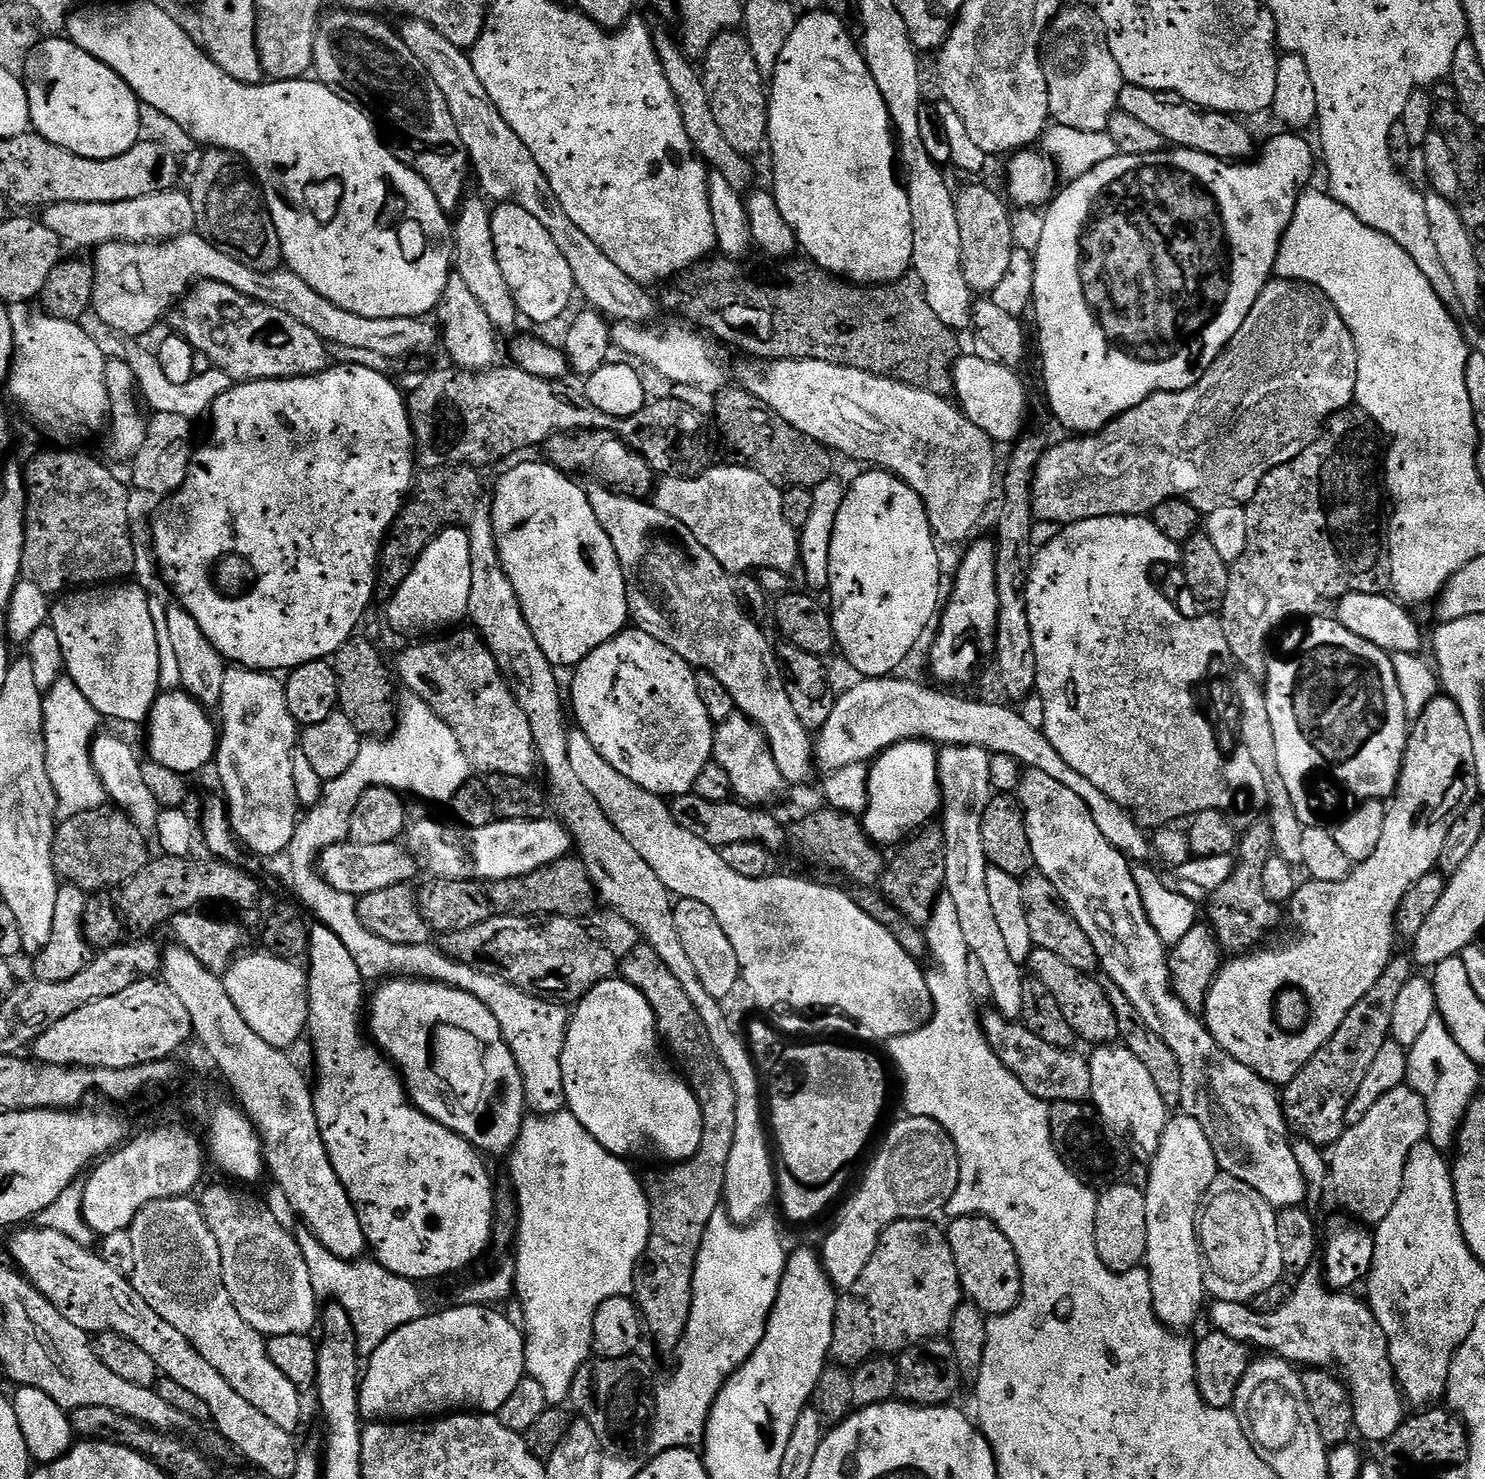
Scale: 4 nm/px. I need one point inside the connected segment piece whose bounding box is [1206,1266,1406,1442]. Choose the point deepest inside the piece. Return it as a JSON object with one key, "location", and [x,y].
{"location":[1317,1323]}

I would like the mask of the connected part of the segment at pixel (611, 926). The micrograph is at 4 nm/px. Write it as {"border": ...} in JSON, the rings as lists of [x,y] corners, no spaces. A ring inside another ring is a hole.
{"border":[[[611,910],[593,911],[586,916],[505,916],[494,914],[486,922],[478,922],[478,926],[469,926],[467,930],[454,930],[441,935],[438,947],[450,958],[462,962],[466,966],[474,966],[483,972],[491,972],[493,976],[501,976],[507,984],[521,988],[531,996],[540,996],[543,1000],[563,1002],[575,1005],[595,984],[603,980],[611,980],[617,975],[622,961],[640,943],[640,934],[636,927]]]}

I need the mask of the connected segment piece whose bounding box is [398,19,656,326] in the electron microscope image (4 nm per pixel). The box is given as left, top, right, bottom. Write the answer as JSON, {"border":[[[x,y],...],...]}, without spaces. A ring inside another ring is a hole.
{"border":[[[405,19],[403,23],[404,25],[399,25],[398,31],[402,42],[406,42],[406,50],[410,50],[410,54],[414,54],[414,58],[418,58],[418,62],[422,62],[422,66],[426,70],[426,74],[430,74],[434,86],[438,86],[438,90],[442,90],[442,98],[446,98],[446,106],[450,106],[450,114],[454,114],[454,126],[458,126],[458,134],[464,145],[468,147],[470,168],[474,173],[475,183],[476,180],[480,183],[481,190],[479,189],[479,191],[489,201],[522,206],[522,210],[526,210],[526,214],[538,218],[539,224],[550,233],[550,239],[557,244],[562,258],[566,258],[566,262],[570,265],[570,274],[574,274],[576,291],[581,297],[584,295],[584,300],[588,303],[585,305],[589,309],[622,324],[644,326],[655,321],[652,319],[656,316],[656,304],[652,301],[651,294],[648,293],[651,291],[645,285],[634,282],[634,278],[630,278],[630,274],[622,274],[622,270],[618,270],[618,266],[614,266],[614,262],[610,262],[610,258],[606,258],[606,254],[602,254],[602,250],[598,250],[598,246],[594,246],[594,242],[590,242],[590,238],[586,234],[582,234],[582,230],[578,230],[578,226],[574,226],[574,222],[566,214],[566,210],[562,210],[562,202],[558,202],[554,190],[550,190],[550,182],[546,178],[546,174],[542,174],[542,166],[538,166],[538,162],[534,162],[534,154],[530,154],[530,150],[522,142],[522,138],[518,138],[518,134],[514,134],[514,130],[510,130],[506,118],[502,118],[502,114],[498,114],[494,102],[490,102],[490,94],[486,94],[486,86],[482,86],[478,74],[474,74],[471,55],[465,49],[454,46],[454,42],[450,42],[450,38],[443,36],[433,25],[413,19]]]}

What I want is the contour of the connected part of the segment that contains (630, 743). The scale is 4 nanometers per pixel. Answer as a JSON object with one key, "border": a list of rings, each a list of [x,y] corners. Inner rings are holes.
{"border":[[[625,630],[619,632],[610,642],[594,649],[578,665],[575,672],[576,677],[572,680],[570,712],[571,715],[572,712],[576,715],[575,727],[584,732],[586,738],[590,738],[590,746],[594,746],[594,750],[598,750],[598,754],[602,754],[602,758],[606,758],[606,762],[610,762],[610,766],[614,766],[614,770],[618,770],[618,774],[626,774],[626,778],[630,778],[630,782],[642,786],[642,790],[652,792],[661,798],[689,795],[702,766],[706,766],[712,760],[712,738],[714,735],[714,721],[710,718],[710,714],[706,714],[706,706],[702,706],[702,698],[698,698],[696,672],[692,665],[684,661],[678,654],[674,654],[674,650],[670,650],[670,646],[658,642],[658,638],[650,638],[650,634],[639,630]]]}

